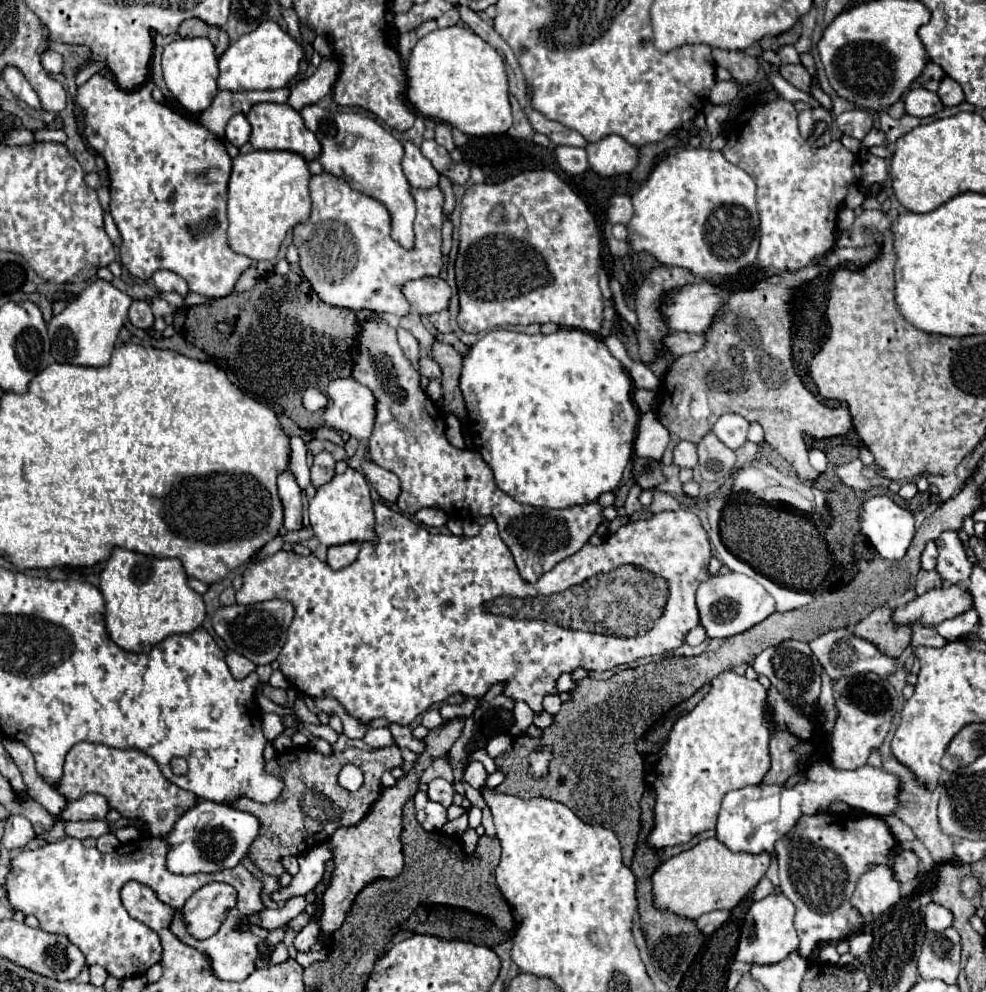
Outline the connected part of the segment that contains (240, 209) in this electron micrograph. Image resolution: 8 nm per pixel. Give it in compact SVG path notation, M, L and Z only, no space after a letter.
M254 150L248 154L238 154L232 160L232 174L228 182L228 222L230 222L228 242L230 242L230 248L254 260L274 260L278 256L278 250L286 234L294 226L308 222L308 214L312 208L310 190L308 190L310 178L312 174L308 170L308 162L296 152Z

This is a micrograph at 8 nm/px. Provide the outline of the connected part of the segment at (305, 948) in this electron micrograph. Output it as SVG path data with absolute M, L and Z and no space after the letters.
M312 916L310 926L306 926L304 930L298 932L298 936L296 936L296 940L294 940L294 946L296 946L298 952L310 952L310 950L312 950L314 942L318 940L318 930L320 930L318 920L320 920L318 916Z

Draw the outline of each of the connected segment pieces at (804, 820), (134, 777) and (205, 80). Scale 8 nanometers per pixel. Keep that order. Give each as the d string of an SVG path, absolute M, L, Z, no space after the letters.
M830 812L804 814L796 826L776 842L776 860L780 866L780 890L796 906L796 930L800 938L798 954L808 958L818 942L836 942L858 932L866 922L852 908L850 898L856 890L860 874L870 866L888 864L896 840L878 816L862 816L854 820L838 820Z
M80 742L68 752L64 760L64 774L56 790L64 798L68 798L68 802L74 802L84 794L102 794L104 798L108 798L108 806L120 812L122 818L140 820L144 824L142 832L146 836L158 838L170 834L176 820L184 812L188 812L198 800L192 792L182 790L176 784L168 782L162 776L156 760L150 758L148 754L140 750L118 750L90 742Z
M178 38L164 46L162 54L164 82L180 106L190 114L202 114L218 94L218 58L208 38Z

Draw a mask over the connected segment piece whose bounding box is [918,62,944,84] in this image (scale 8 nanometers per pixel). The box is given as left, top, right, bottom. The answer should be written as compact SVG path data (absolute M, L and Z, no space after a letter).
M928 62L926 68L924 68L924 72L922 72L922 76L918 78L918 84L926 82L926 80L938 80L940 82L942 76L944 76L944 72L940 70L940 66L936 66L934 62Z

